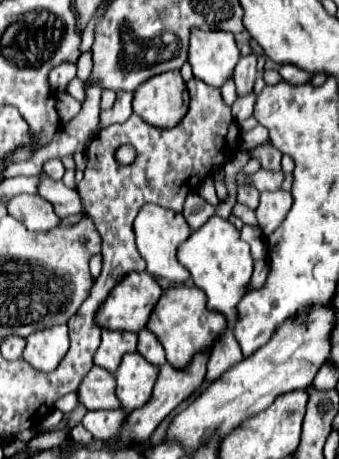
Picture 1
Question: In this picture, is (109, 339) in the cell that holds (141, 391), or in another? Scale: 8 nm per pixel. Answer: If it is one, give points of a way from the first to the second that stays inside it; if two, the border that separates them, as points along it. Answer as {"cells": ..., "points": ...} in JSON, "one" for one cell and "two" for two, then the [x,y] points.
{"cells":"two","points":[[114,374],[117,372],[117,369],[119,368],[119,365],[121,364],[123,357],[127,353],[136,352]]}

